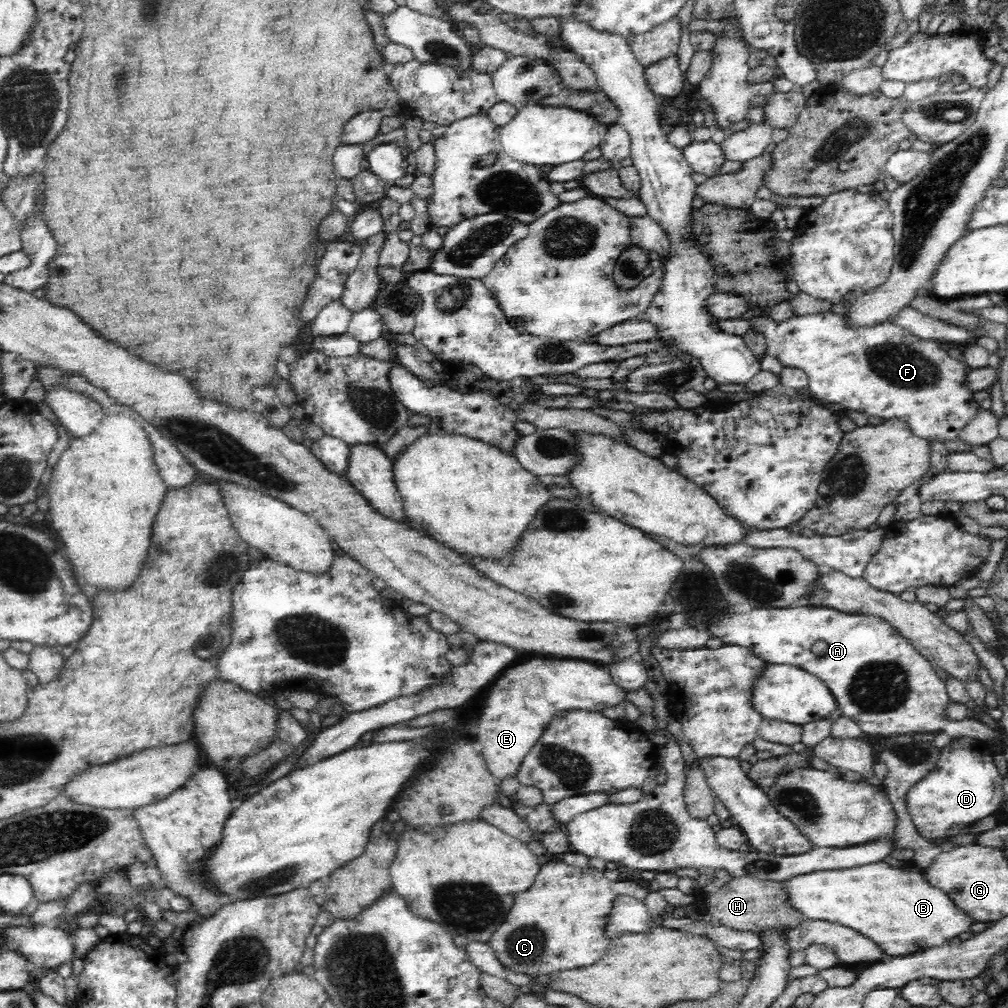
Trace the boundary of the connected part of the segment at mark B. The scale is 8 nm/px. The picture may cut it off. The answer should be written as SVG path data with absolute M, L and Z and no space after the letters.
M886 862L842 868L842 870L826 869L802 873L791 876L782 883L787 899L805 919L823 920L860 932L863 936L872 938L890 957L908 956L938 944L946 944L954 939L954 936L959 936L960 932L969 932L970 926L974 924L968 920L964 912L960 912L954 906L954 902L942 890L932 888L924 880L922 872L906 867L893 868Z

